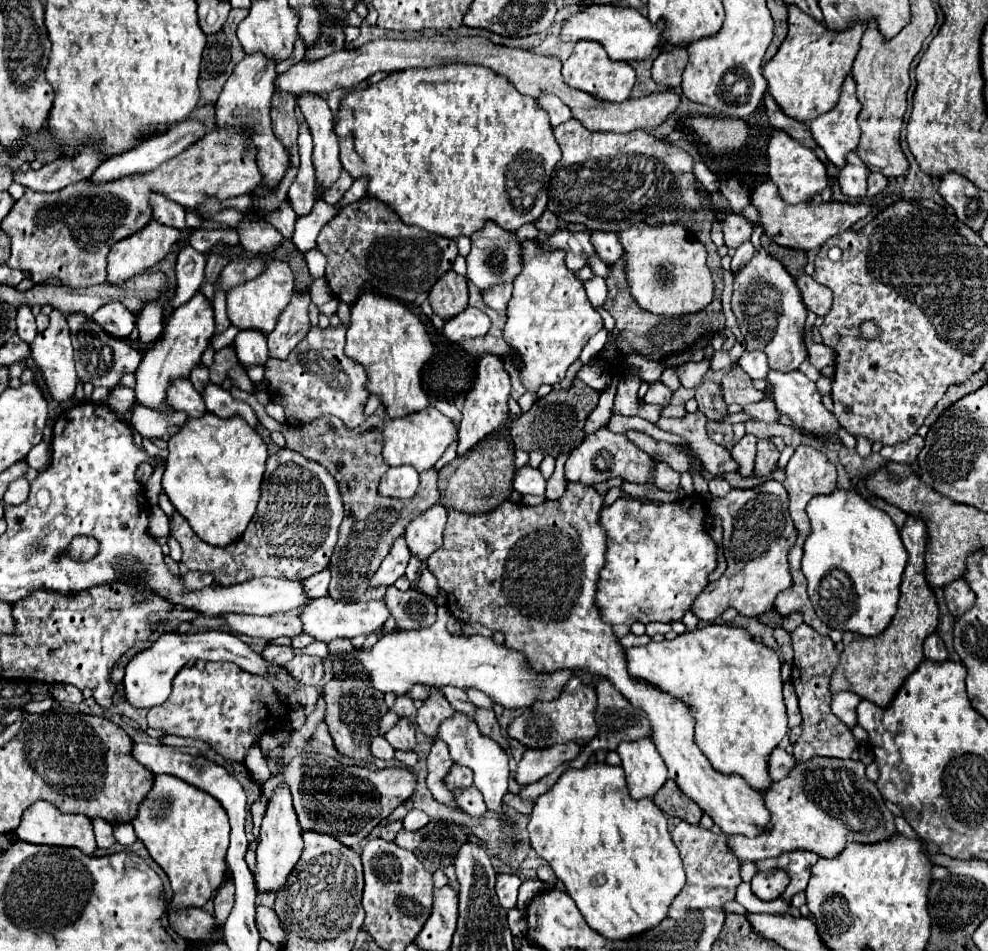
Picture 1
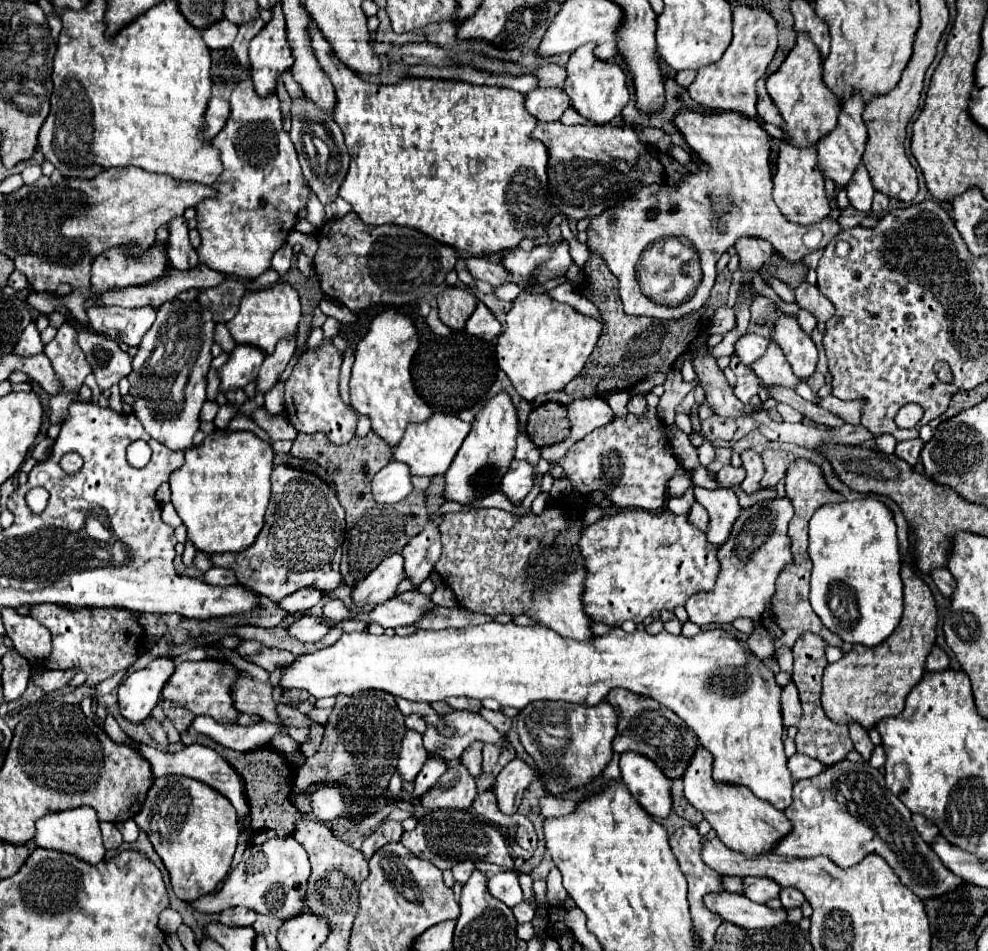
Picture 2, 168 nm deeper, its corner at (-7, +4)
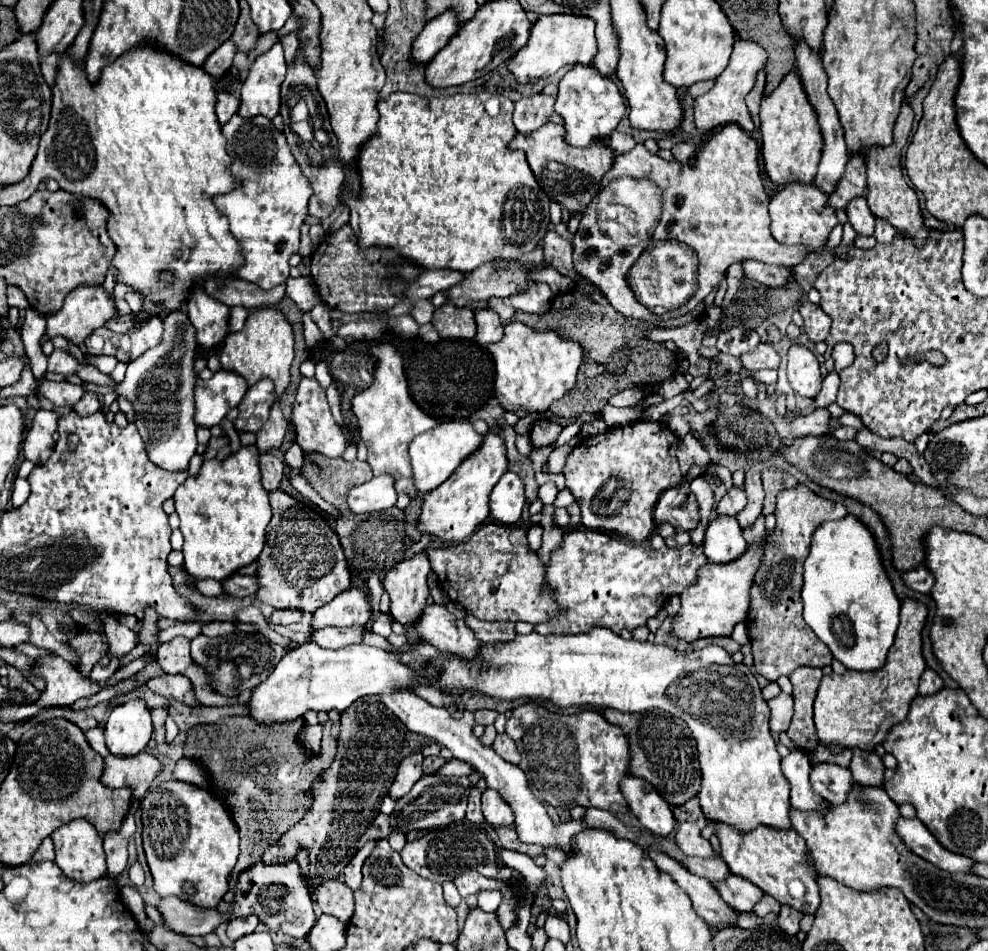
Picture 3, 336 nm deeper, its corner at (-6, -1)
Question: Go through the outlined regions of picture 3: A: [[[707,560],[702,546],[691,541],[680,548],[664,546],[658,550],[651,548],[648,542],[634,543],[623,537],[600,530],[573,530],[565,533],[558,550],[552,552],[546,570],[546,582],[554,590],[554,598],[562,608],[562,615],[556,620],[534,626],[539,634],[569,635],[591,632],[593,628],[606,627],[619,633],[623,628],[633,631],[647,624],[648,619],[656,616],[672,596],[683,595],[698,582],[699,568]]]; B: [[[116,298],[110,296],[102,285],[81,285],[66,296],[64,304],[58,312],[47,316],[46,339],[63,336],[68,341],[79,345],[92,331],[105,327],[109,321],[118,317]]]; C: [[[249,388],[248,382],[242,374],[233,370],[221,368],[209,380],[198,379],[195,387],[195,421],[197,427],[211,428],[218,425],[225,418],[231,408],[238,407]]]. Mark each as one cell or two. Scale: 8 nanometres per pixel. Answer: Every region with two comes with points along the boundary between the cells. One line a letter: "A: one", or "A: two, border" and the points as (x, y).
A: one
B: one
C: one

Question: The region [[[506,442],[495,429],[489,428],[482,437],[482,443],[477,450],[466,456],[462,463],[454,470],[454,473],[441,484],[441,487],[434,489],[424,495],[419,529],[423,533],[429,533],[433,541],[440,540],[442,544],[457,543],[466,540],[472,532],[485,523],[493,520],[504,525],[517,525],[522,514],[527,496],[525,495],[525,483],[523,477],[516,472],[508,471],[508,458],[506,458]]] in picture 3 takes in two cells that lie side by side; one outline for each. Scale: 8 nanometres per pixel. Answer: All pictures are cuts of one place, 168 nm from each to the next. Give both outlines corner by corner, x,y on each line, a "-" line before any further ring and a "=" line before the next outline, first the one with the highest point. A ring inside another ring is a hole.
489,428
478,449
462,460
449,479
424,495
419,519
421,532
429,533
433,541
440,540
442,544
457,543
466,540
480,524
490,520
490,494
500,477
509,472
506,457
504,437
=
505,472
490,494
490,520
504,525
517,525
527,496
523,477

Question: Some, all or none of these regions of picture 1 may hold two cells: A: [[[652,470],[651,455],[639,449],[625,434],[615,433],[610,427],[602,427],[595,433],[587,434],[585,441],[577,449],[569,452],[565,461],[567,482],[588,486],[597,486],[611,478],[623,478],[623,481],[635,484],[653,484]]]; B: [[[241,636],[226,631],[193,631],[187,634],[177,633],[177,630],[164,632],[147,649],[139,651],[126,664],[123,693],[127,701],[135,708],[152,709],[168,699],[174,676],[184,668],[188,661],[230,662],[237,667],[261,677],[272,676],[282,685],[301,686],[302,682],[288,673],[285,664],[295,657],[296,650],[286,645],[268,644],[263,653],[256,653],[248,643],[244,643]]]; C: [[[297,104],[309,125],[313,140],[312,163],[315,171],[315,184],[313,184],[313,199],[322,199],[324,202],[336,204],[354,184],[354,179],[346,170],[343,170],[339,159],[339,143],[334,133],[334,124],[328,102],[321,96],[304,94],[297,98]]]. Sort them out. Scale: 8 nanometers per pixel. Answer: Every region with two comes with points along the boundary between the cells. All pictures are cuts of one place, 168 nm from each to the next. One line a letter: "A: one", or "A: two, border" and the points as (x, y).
A: one
B: two, border (262, 653), (268, 661), (284, 665)
C: two, border (342, 169), (335, 181), (322, 193), (322, 198)

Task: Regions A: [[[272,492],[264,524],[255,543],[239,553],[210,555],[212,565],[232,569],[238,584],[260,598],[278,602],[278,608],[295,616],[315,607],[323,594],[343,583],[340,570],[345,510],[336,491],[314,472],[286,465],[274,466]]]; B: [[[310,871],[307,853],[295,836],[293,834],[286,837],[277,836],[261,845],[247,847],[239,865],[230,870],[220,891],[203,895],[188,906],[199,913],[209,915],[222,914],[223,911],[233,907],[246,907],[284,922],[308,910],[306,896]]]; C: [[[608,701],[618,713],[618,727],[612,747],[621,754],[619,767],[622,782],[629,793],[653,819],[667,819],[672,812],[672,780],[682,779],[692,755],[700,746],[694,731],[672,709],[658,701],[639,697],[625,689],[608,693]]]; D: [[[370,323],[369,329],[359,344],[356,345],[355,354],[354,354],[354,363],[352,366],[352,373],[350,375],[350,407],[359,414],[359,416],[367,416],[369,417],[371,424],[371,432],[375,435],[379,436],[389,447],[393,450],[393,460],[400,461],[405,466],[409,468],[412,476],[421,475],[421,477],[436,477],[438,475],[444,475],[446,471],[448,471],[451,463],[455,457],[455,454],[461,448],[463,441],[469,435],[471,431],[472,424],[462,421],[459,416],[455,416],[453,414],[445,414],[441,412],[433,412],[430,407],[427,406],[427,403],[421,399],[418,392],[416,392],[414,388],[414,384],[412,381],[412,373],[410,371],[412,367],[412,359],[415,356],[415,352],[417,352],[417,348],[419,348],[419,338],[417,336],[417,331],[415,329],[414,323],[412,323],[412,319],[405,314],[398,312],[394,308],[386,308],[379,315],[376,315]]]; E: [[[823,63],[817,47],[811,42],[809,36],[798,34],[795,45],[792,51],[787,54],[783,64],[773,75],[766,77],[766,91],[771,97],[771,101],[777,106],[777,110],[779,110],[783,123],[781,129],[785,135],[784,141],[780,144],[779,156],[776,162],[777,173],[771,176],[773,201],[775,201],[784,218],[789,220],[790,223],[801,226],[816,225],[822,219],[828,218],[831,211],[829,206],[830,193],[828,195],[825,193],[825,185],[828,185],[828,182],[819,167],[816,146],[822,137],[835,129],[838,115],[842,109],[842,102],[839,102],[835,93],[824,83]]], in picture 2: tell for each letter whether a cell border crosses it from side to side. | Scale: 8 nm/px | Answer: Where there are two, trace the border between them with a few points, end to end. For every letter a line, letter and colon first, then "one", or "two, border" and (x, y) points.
A: two, border (322, 594), (318, 589), (310, 586), (289, 594), (278, 602)
B: one
C: two, border (621, 754), (626, 751), (642, 754), (671, 780)
D: two, border (434, 413), (420, 422), (411, 422), (405, 428), (394, 450)
E: two, border (783, 141), (799, 148), (815, 148)

